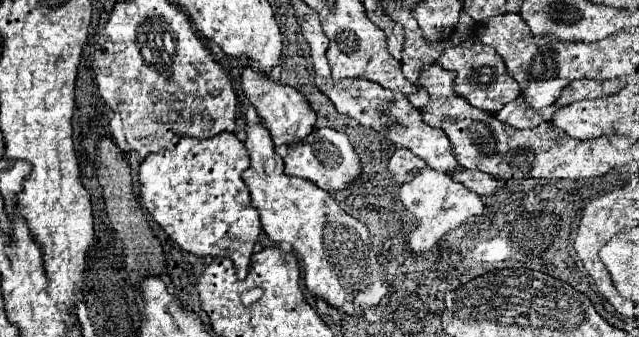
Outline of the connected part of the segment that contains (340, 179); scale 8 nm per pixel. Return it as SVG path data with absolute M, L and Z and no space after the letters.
M315 128L311 138L297 142L297 144L285 144L285 146L275 148L277 154L283 158L284 172L287 176L307 178L313 184L317 184L319 188L327 190L329 194L337 194L339 190L347 188L361 174L359 156L355 154L349 138L331 128Z

